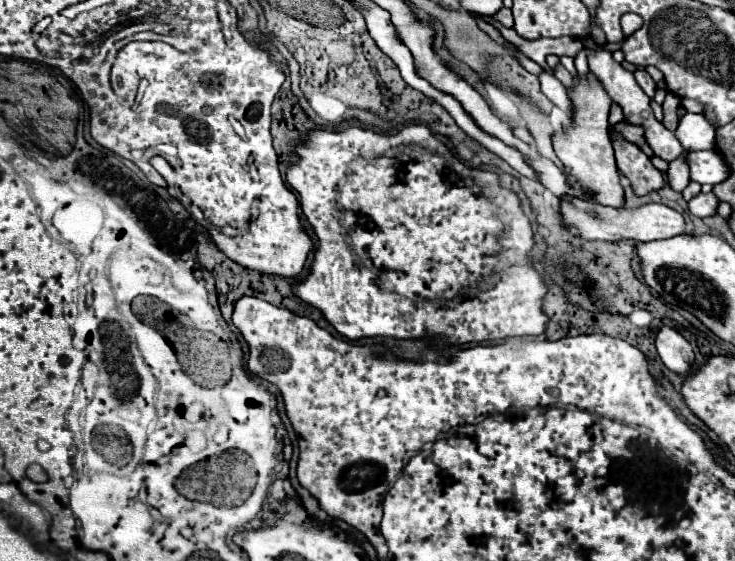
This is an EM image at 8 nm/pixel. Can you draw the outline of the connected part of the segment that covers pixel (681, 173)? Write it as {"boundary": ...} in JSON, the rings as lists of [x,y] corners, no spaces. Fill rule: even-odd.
{"boundary":[[[683,154],[669,164],[667,180],[675,192],[683,192],[683,188],[689,184],[689,166],[687,166],[687,160]]]}

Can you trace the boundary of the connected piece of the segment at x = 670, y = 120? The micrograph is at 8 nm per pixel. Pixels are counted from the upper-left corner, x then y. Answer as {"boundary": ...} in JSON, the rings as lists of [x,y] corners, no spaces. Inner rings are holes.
{"boundary":[[[669,92],[665,96],[665,102],[663,102],[663,114],[665,114],[663,126],[671,132],[675,132],[675,128],[677,128],[677,110],[679,110],[679,106],[681,106],[681,98]]]}

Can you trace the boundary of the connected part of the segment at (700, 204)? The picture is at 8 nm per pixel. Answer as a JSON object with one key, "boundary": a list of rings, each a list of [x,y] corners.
{"boundary":[[[699,192],[699,194],[689,202],[689,212],[691,212],[691,214],[697,214],[699,218],[707,218],[707,216],[715,216],[717,206],[719,206],[719,198],[717,198],[713,192],[709,192],[709,194]]]}

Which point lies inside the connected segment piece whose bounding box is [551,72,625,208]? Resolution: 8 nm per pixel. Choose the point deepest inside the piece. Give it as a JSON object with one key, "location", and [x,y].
{"location":[584,148]}

